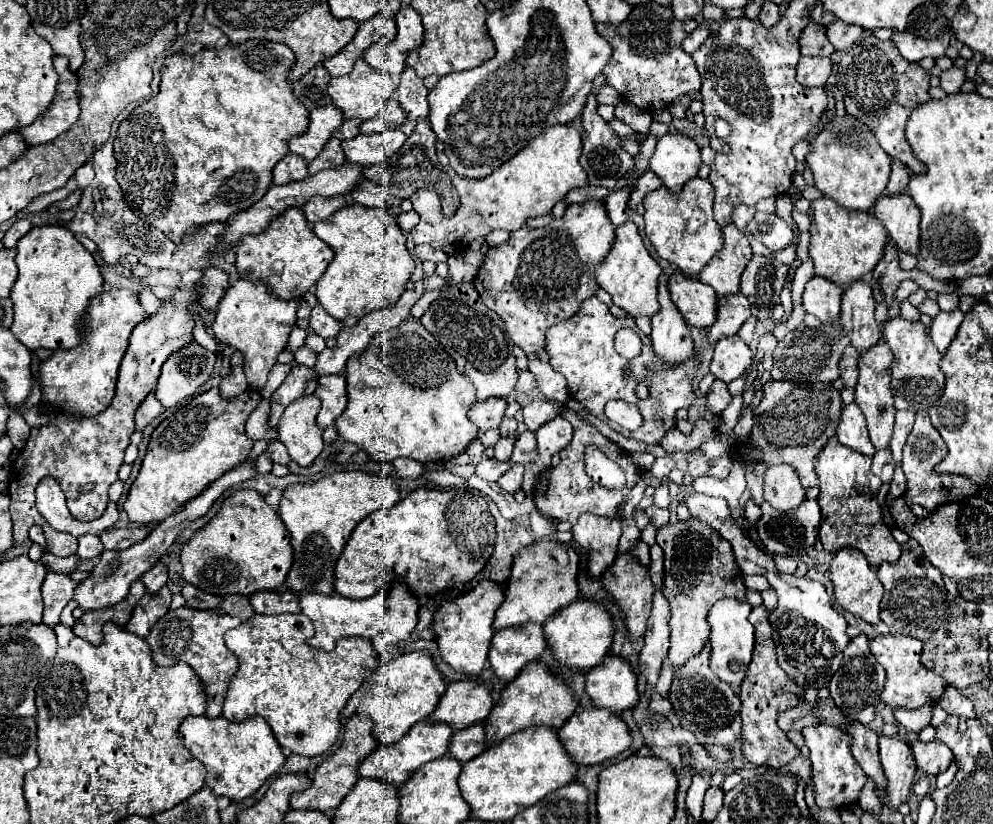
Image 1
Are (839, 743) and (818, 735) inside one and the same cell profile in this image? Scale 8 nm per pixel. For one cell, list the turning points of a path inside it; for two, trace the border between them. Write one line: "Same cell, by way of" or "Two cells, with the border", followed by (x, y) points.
Same cell, by way of (824, 742)

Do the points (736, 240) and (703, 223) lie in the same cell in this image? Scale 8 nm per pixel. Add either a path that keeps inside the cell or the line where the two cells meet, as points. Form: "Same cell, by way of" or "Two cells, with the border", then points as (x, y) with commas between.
Two cells, with the border (698, 277), (701, 270), (706, 265), (709, 265), (709, 262), (712, 262), (717, 252), (723, 247), (722, 227)

